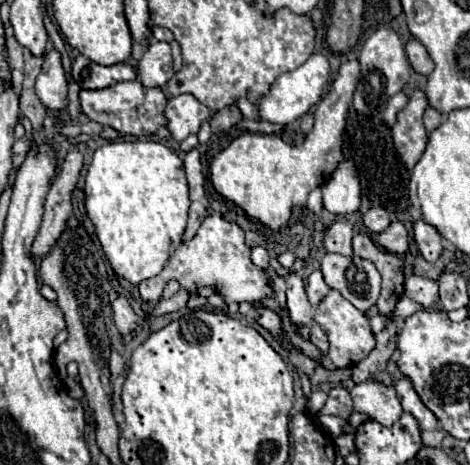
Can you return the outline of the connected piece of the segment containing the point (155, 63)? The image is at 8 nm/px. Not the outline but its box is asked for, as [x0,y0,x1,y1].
[138,40,172,88]

